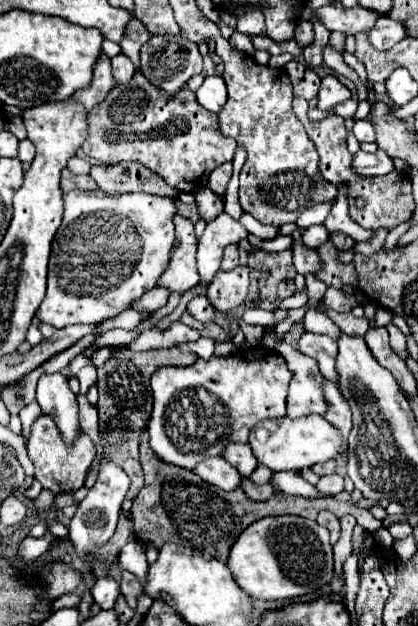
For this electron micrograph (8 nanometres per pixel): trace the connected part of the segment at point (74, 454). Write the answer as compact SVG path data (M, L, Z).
M42 414L32 424L32 434L28 440L28 456L36 468L36 480L42 484L42 488L46 488L54 494L64 494L64 492L74 492L74 490L84 486L86 472L96 456L96 448L86 434L78 438L74 448L64 446L62 438L60 438L60 430L54 424L54 420L50 416Z

